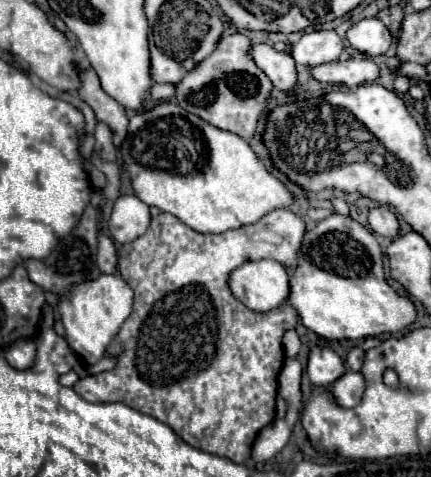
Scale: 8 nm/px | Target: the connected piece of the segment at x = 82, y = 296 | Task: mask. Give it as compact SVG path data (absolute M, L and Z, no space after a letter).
M100 274L92 282L74 286L70 290L70 296L60 298L60 306L58 306L62 314L62 324L66 328L68 346L86 364L96 364L106 354L112 338L118 334L124 320L132 314L132 302L134 302L134 292L118 274L114 276Z

